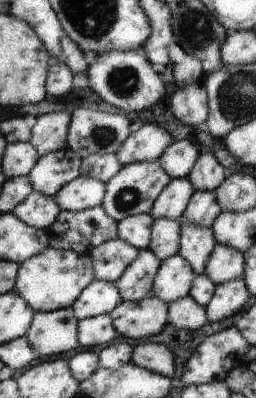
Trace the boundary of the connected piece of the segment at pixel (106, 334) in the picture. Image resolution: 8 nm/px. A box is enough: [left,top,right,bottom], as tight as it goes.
[80,314,117,348]

